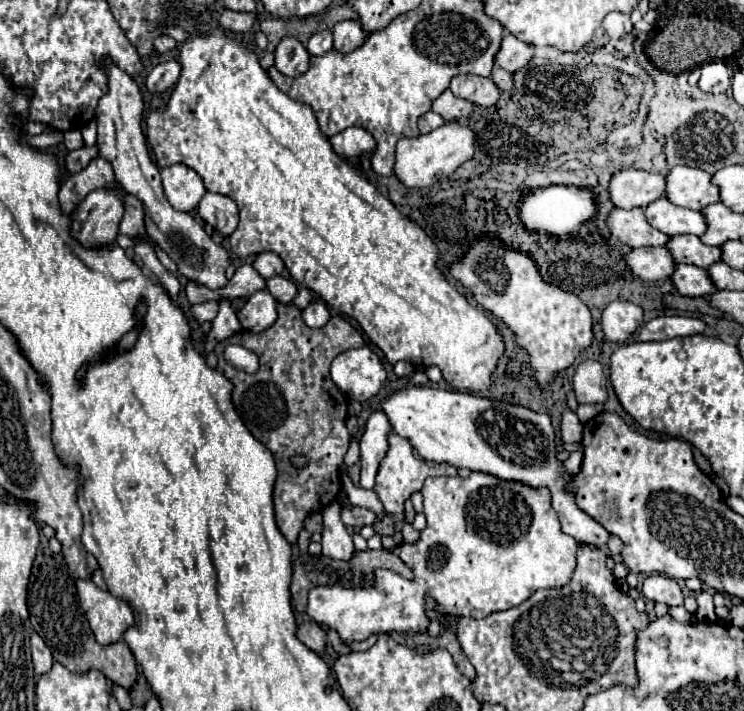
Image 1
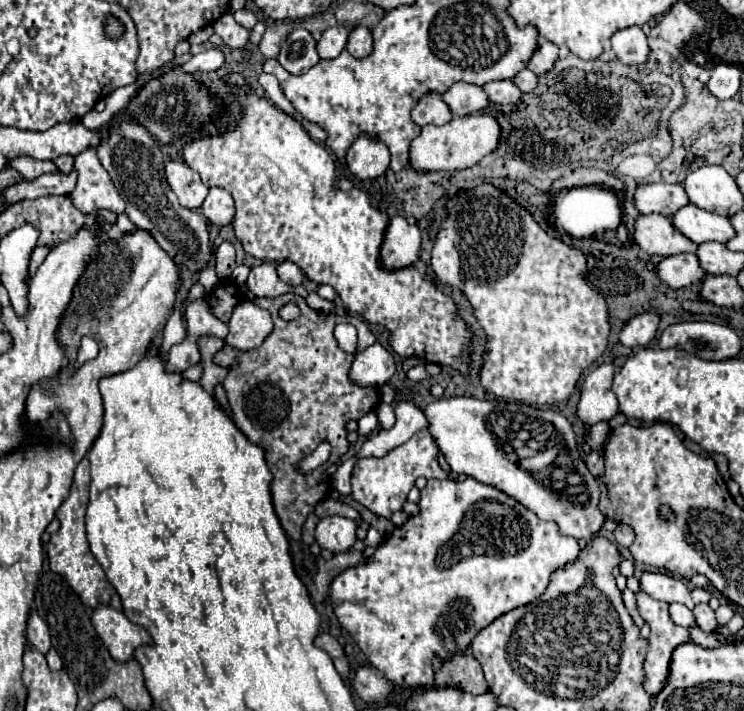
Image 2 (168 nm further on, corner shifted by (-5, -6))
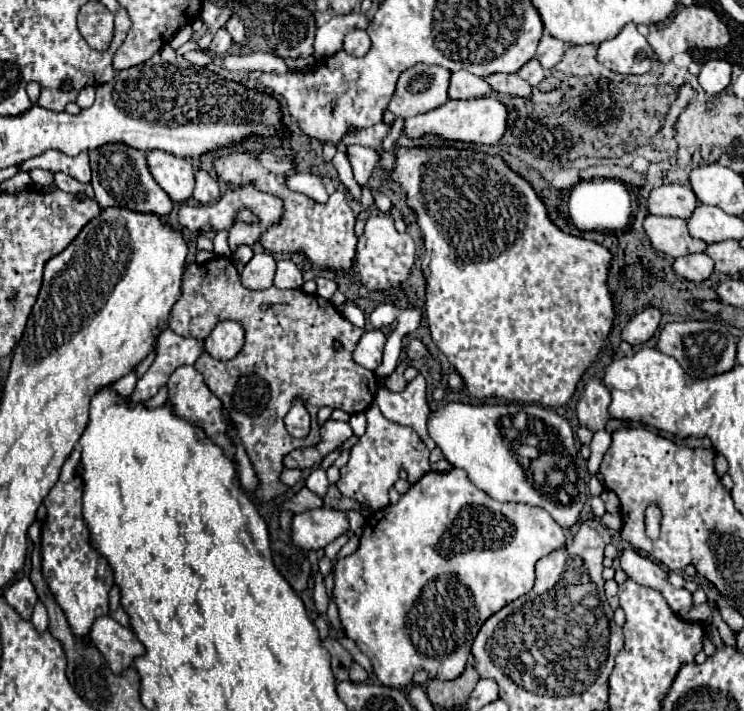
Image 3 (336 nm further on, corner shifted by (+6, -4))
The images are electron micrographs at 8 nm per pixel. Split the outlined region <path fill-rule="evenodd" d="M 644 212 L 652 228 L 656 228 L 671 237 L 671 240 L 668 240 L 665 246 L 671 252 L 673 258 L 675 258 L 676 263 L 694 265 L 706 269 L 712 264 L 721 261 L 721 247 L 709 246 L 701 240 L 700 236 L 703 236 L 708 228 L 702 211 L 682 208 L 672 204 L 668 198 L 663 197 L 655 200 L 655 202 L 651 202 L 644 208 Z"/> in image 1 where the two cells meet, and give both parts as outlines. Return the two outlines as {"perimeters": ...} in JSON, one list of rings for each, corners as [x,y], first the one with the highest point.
{"perimeters":[[[[666,197],[651,202],[644,208],[644,212],[651,227],[664,232],[669,237],[683,234],[700,237],[708,228],[702,211],[682,208],[672,204]]],[[[683,234],[672,236],[665,246],[671,252],[676,263],[709,268],[712,264],[721,261],[721,247],[705,244],[701,237]]]]}

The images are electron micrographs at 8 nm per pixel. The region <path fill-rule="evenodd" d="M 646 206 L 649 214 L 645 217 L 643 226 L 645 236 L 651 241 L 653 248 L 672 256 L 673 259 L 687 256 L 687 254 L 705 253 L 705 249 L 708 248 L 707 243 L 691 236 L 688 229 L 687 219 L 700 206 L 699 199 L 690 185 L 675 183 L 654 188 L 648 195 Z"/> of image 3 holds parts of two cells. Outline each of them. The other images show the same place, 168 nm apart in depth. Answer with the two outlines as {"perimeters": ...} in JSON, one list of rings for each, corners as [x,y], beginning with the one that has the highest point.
{"perimeters":[[[[675,183],[654,188],[646,206],[650,215],[688,219],[700,202],[690,185]]],[[[648,214],[643,221],[643,226],[645,228],[645,236],[648,237],[649,241],[651,241],[653,248],[672,256],[673,259],[687,256],[687,254],[705,253],[705,249],[708,248],[708,245],[704,240],[698,240],[691,236],[688,229],[687,219]]]]}

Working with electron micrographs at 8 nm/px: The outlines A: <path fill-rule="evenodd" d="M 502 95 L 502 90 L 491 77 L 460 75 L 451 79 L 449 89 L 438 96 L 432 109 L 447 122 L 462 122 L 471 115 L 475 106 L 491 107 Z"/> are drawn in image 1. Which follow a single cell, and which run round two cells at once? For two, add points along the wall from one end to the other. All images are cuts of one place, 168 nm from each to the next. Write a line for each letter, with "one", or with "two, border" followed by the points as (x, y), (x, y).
A: two, border (449, 88), (454, 95), (466, 98), (475, 105)

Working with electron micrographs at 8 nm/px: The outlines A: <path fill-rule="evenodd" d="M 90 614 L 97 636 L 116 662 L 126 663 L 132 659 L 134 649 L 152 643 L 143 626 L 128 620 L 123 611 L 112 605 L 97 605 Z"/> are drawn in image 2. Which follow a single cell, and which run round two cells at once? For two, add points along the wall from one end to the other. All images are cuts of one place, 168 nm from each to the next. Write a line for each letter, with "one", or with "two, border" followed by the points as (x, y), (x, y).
A: one

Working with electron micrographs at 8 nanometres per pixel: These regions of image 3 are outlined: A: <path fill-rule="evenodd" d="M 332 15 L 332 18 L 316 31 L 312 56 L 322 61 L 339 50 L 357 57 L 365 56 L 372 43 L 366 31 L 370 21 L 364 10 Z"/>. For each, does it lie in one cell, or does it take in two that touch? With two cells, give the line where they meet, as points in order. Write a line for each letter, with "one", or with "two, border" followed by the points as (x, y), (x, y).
A: two, border (365, 29), (353, 29), (343, 39), (342, 49)

